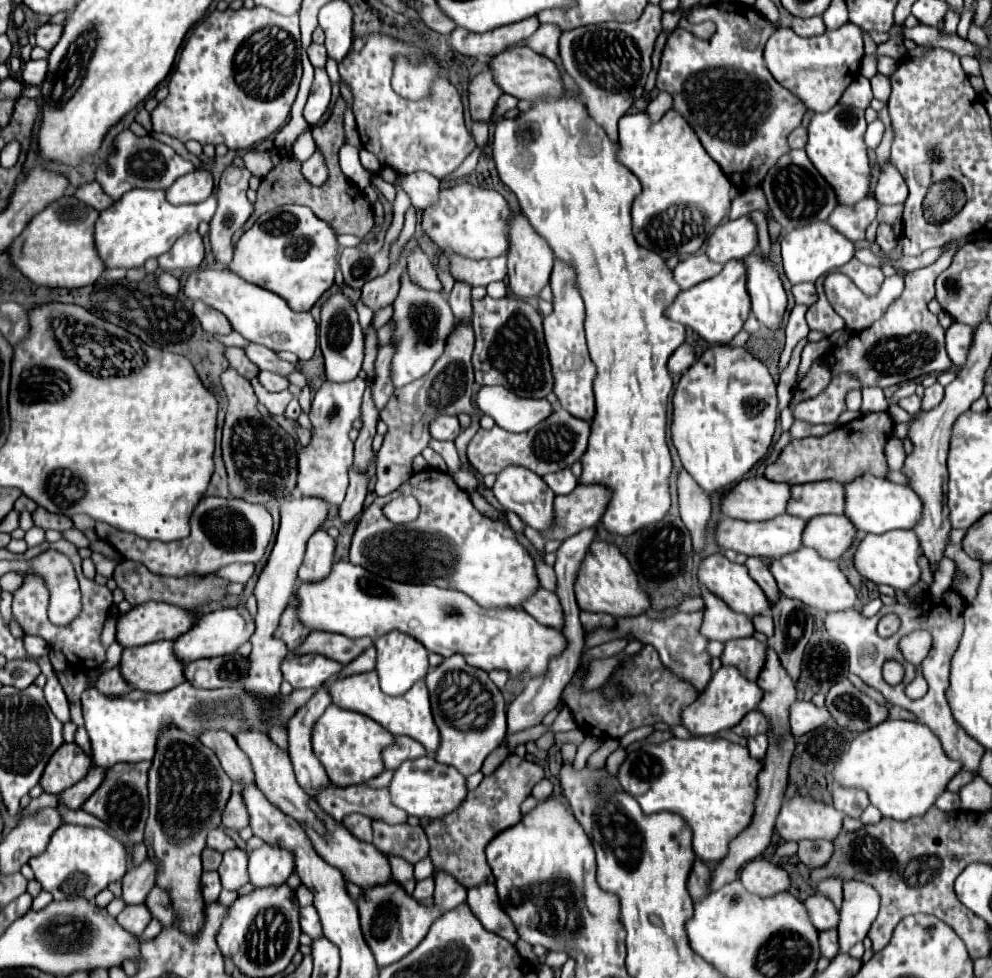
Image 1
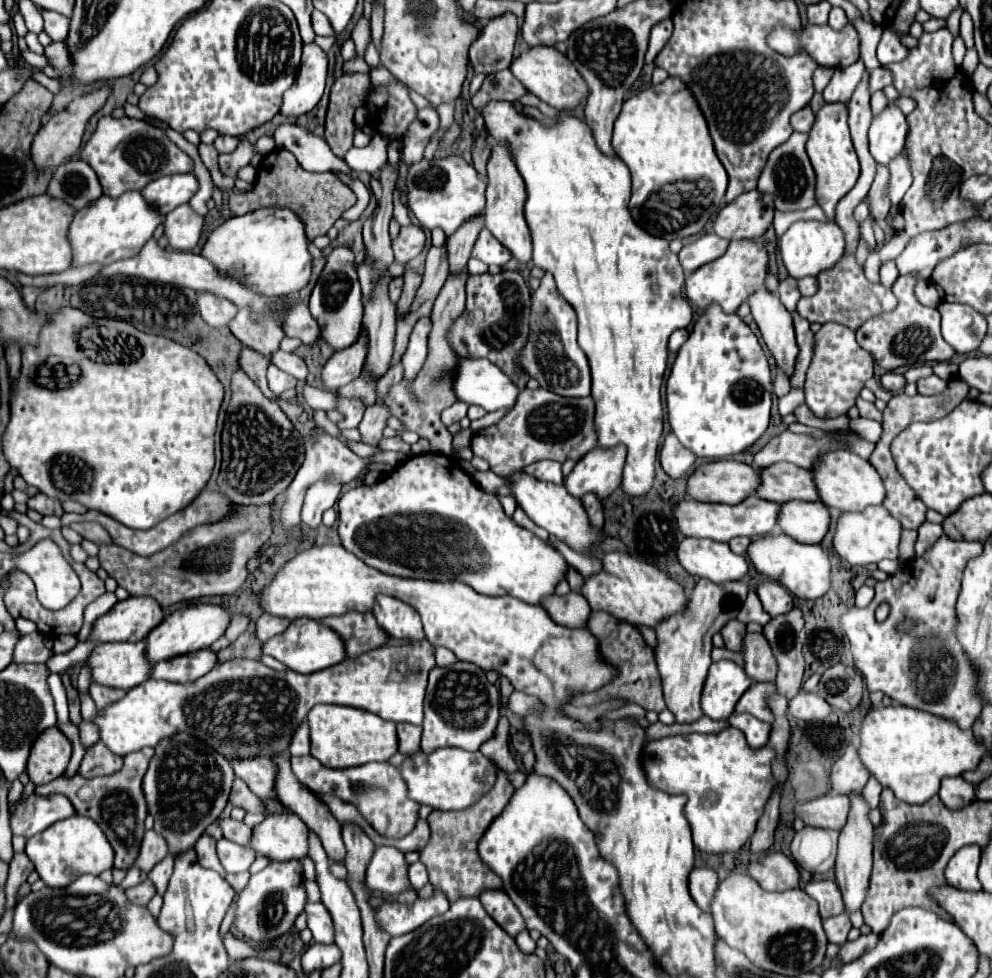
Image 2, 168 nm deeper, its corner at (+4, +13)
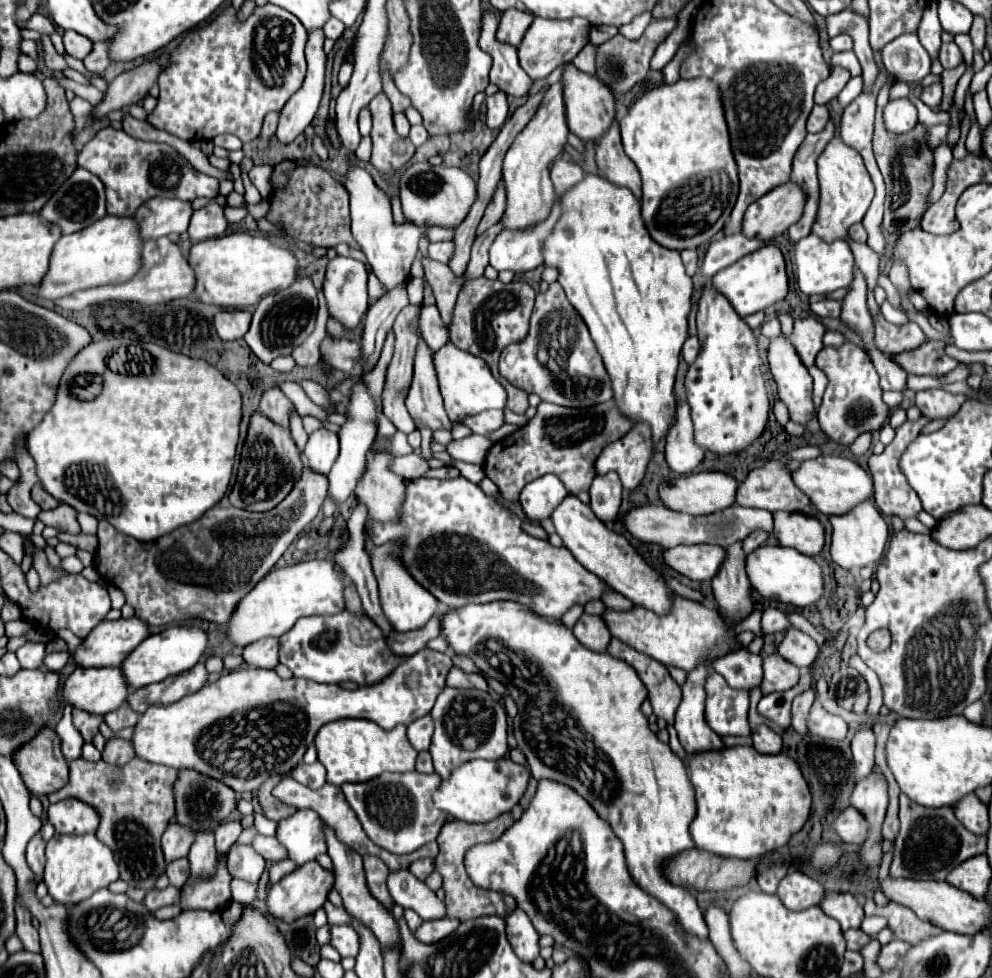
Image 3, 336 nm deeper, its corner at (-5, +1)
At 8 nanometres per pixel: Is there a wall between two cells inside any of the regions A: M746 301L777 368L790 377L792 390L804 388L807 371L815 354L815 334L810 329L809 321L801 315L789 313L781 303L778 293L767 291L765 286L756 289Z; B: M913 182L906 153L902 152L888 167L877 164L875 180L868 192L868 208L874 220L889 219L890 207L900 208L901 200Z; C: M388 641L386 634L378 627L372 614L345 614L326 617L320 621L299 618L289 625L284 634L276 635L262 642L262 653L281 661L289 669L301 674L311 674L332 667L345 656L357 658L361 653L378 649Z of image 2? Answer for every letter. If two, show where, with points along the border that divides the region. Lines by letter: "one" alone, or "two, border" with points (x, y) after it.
A: two, border (793, 315), (793, 329), (798, 350), (791, 377)
B: two, border (888, 167), (887, 191), (891, 205)
C: two, border (319, 622), (325, 624), (341, 640), (346, 655)

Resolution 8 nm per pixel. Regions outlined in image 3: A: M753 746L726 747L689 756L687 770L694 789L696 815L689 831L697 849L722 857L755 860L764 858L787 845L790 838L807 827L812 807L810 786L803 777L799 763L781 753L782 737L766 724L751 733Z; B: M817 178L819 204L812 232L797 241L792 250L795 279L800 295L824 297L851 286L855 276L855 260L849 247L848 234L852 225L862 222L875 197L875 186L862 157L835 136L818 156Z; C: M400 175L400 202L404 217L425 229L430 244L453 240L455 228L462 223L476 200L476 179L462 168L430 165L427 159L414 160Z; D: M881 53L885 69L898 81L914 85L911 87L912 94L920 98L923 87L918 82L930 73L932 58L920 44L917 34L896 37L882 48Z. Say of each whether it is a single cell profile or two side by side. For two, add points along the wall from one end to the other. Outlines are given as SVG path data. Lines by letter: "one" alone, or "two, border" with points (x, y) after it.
A: two, border (752, 746), (759, 752), (766, 754), (780, 753)
B: two, border (812, 232), (826, 241), (837, 238), (847, 240)
C: two, border (423, 228), (432, 224), (454, 228)
D: one

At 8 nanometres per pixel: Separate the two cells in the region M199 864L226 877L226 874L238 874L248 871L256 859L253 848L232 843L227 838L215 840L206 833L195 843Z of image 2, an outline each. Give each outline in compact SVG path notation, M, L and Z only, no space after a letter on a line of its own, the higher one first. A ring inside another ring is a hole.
M206 833L195 843L195 848L199 864L205 869L210 869L226 877L225 869L222 867L219 856L216 853L216 840L208 837Z
M227 838L216 840L216 853L226 874L248 871L256 859L253 848L232 843Z

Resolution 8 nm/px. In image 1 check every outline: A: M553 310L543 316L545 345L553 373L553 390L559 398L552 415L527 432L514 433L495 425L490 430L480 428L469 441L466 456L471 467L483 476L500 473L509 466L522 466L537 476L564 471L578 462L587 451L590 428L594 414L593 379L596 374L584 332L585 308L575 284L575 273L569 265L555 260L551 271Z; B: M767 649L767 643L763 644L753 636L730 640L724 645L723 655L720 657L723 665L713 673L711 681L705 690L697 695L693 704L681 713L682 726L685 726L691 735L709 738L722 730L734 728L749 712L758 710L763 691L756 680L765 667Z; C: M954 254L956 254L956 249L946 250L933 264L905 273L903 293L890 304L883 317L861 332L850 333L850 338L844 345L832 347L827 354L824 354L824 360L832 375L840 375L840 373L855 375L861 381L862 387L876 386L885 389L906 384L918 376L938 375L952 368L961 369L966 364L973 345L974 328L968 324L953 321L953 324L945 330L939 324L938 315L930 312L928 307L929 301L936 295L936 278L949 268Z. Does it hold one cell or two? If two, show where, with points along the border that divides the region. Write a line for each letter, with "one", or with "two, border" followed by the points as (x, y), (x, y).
A: two, border (558, 404), (577, 418), (589, 421)
B: two, border (722, 666), (732, 665), (749, 680), (755, 681)
C: two, border (946, 330), (944, 332), (945, 349), (954, 367)

